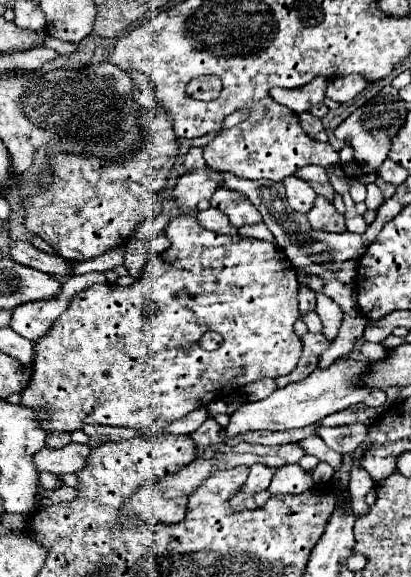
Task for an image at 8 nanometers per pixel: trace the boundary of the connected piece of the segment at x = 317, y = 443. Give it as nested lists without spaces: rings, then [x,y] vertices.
[[[313,435],[313,437],[305,437],[305,439],[303,439],[303,441],[299,441],[297,445],[299,445],[299,447],[303,447],[307,455],[315,455],[317,459],[327,461],[333,469],[339,469],[339,463],[341,463],[339,453],[335,453],[333,449],[329,449],[329,447],[323,443],[323,439],[321,439],[321,437],[317,437],[317,435]]]

